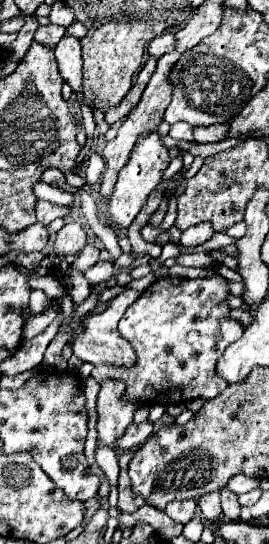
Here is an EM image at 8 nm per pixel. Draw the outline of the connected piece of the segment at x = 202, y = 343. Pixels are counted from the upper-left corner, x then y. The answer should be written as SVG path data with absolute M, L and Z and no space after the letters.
M165 276L155 280L119 320L119 334L127 338L137 354L135 364L95 366L91 376L99 384L103 384L103 380L125 382L123 400L143 406L171 406L187 404L197 398L215 398L227 388L227 384L215 376L215 362L225 348L243 334L243 326L227 318L227 294L229 290L221 276L197 280Z

